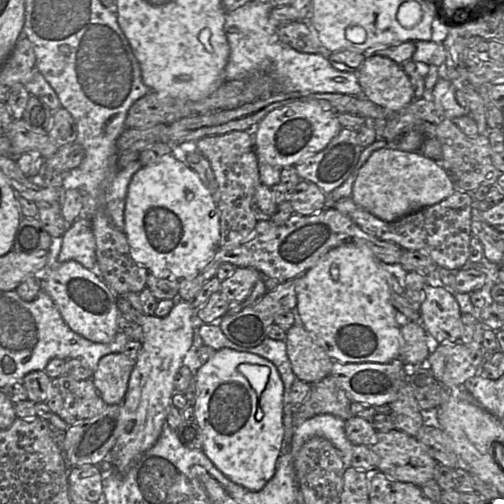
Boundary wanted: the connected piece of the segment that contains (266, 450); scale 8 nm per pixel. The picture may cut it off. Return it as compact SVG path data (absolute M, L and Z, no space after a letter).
M222 348L197 370L195 378L198 397L194 410L196 423L202 431L202 451L230 481L252 492L261 491L275 474L282 454L285 390L278 369L256 354Z

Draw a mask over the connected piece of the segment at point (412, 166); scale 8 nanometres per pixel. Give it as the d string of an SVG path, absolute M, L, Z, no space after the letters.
M387 146L374 151L360 168L351 198L374 216L391 222L435 205L451 196L455 190L452 179L436 161L420 151L407 152Z

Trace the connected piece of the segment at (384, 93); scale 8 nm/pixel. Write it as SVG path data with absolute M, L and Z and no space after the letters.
M367 56L357 78L363 97L389 112L399 112L415 99L409 76L389 58Z

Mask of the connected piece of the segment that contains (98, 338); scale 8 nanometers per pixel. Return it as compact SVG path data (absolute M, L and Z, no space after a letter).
M75 260L51 264L41 275L41 289L49 294L71 330L92 342L107 344L119 332L117 295L97 270L89 270Z

